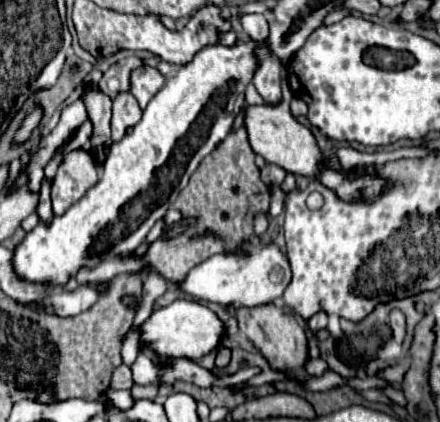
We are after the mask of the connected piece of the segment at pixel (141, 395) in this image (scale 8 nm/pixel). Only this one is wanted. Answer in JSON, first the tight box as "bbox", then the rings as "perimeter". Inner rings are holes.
{"bbox":[132,383,160,401],"perimeter":[[[154,383],[154,385],[134,385],[132,395],[134,395],[134,399],[150,399],[152,401],[152,399],[156,399],[158,389],[160,389],[158,383]]]}

